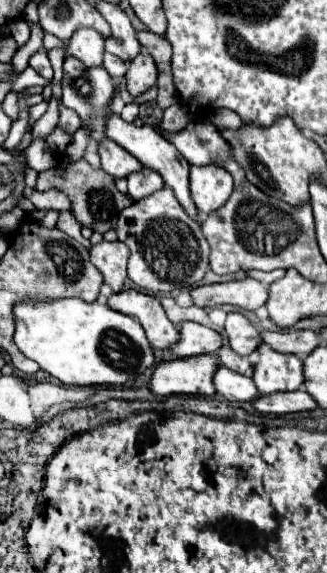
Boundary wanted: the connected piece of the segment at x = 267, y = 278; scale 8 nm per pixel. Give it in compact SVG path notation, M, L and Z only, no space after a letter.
M250 270L250 272L248 272L248 276L250 276L250 278L256 278L256 280L260 280L260 282L266 282L266 284L272 284L274 280L282 278L284 274L286 274L284 270L272 270L272 272L262 272L262 270Z

